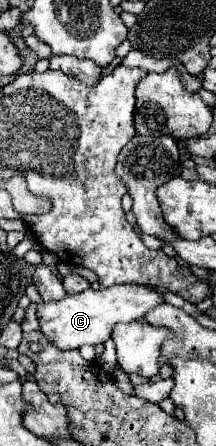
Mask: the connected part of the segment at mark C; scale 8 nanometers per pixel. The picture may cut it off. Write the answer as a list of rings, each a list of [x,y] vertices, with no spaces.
[[[111,286],[101,290],[85,290],[63,300],[43,302],[37,306],[37,316],[43,334],[61,350],[79,348],[83,344],[103,344],[111,338],[111,330],[119,322],[133,322],[143,318],[151,308],[163,304],[163,296],[147,286]]]

